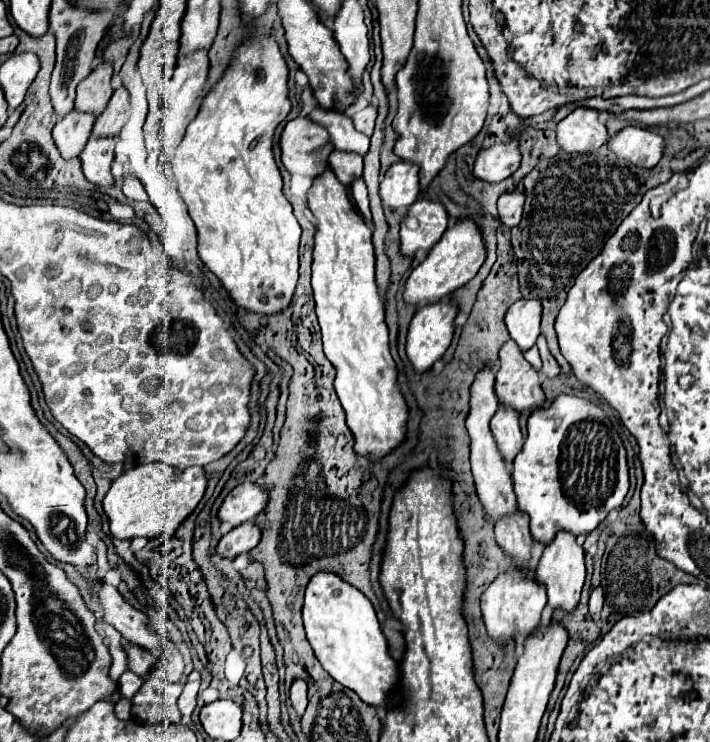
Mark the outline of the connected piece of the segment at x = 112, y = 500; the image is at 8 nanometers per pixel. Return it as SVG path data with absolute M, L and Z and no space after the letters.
M163 463L137 465L113 481L109 493L103 499L103 509L111 521L111 533L117 539L151 539L159 535L171 539L177 527L195 511L205 495L205 489L207 479L203 467L187 467L181 477L175 477L175 471Z

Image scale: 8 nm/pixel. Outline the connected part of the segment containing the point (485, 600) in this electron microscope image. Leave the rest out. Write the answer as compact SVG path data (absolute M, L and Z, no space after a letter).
M511 569L507 573L501 573L487 587L487 591L481 597L481 611L483 611L487 631L495 641L515 639L517 643L521 643L539 627L541 611L545 603L547 603L547 595L543 593L543 589L539 589L539 585L535 585L535 571L523 577L519 569Z

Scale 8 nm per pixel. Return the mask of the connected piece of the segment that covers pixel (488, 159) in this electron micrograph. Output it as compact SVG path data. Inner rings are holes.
M507 129L509 141L499 143L487 149L481 149L475 161L475 177L487 183L499 183L511 177L521 165L521 151L519 151L519 129Z

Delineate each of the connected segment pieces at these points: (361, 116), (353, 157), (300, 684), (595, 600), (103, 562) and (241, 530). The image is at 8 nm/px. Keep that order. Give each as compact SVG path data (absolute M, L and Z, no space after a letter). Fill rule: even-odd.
M369 105L369 107L365 107L365 109L361 109L361 111L357 111L353 115L353 125L361 133L365 133L365 135L371 137L373 135L373 127L375 127L375 119L377 119L377 107Z
M333 151L329 157L329 165L335 173L335 177L349 187L351 181L359 179L363 175L363 157L359 153L345 153L345 151Z
M295 679L291 685L291 703L297 711L297 715L303 715L307 707L307 683L303 679Z
M595 587L589 597L589 613L591 613L593 621L599 621L601 607L603 607L603 587Z
M103 541L97 543L97 579L105 579L105 573L109 571L109 561L107 561L107 545Z
M247 521L225 533L217 545L217 551L223 557L233 559L245 551L251 551L259 543L259 539L261 539L261 529L255 525L255 521Z

